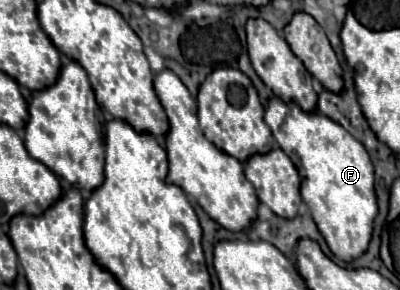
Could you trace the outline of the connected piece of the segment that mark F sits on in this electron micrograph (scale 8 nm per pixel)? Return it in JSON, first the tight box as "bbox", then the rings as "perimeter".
{"bbox":[264,98,378,262],"perimeter":[[[278,98],[270,100],[264,120],[274,134],[272,138],[290,156],[298,174],[302,176],[302,200],[308,204],[310,214],[320,234],[324,236],[330,252],[342,262],[352,262],[354,258],[360,258],[368,250],[374,230],[374,218],[378,216],[378,202],[374,192],[374,168],[366,148],[334,120],[318,112],[304,112],[296,104],[286,104]]]}

